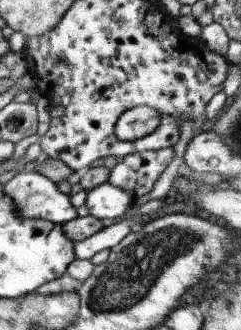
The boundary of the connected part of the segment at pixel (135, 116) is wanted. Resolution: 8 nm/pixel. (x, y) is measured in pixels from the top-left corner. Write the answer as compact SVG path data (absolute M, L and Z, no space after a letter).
M135 106L118 117L113 133L118 140L134 141L152 133L159 120L157 112L151 106Z

